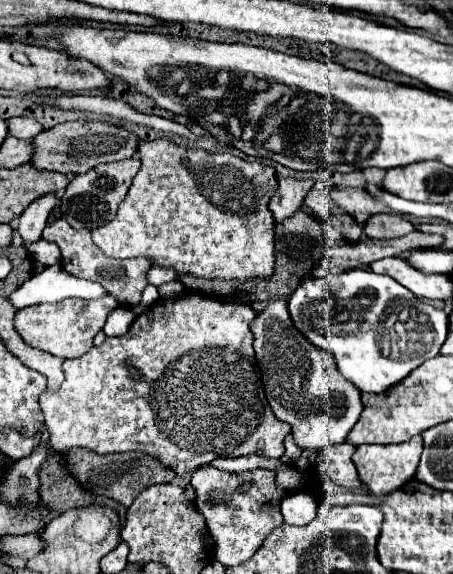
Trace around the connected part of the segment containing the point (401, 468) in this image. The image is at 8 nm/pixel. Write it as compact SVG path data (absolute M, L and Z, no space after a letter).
M422 436L410 438L408 442L402 442L402 444L386 444L386 446L362 444L362 446L358 446L356 452L352 454L352 462L356 464L358 478L366 486L368 496L360 494L360 496L356 496L356 502L376 506L376 504L380 504L380 498L384 494L390 494L392 490L398 490L400 486L404 486L404 482L410 482L414 478L422 448L424 448Z

